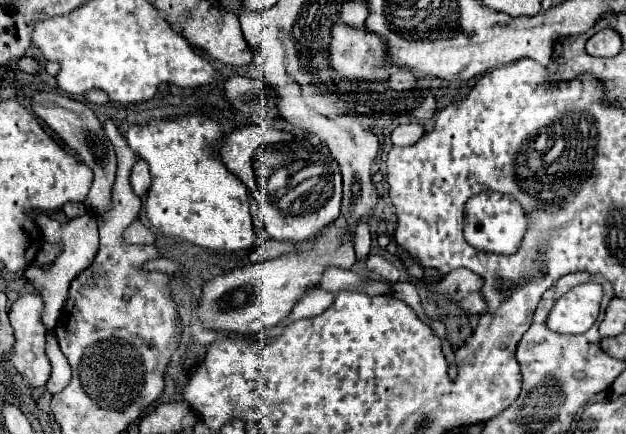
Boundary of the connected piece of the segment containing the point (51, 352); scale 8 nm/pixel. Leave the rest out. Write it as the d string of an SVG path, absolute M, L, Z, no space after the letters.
M48 333L47 335L45 352L49 362L51 362L51 368L53 368L51 378L49 378L45 388L47 388L49 394L59 394L71 380L71 368L69 368L67 358L61 352L57 340L55 340L54 333Z

